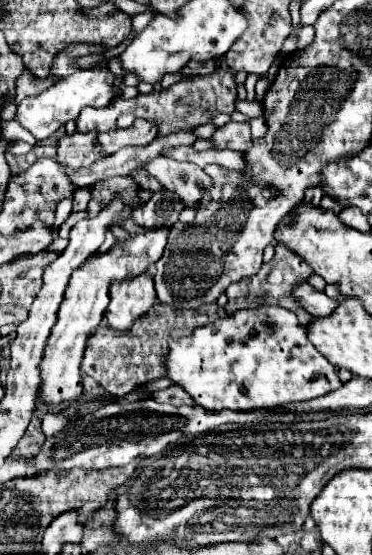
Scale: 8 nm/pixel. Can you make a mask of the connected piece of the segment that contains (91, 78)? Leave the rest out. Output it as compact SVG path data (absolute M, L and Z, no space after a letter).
M80 71L74 75L68 75L68 79L60 79L52 87L48 87L44 93L36 97L26 97L20 101L16 119L24 129L28 129L38 141L54 135L60 127L64 127L68 121L74 121L84 107L104 107L112 101L112 97L118 95L118 89L114 85L112 73L94 73L94 71Z

